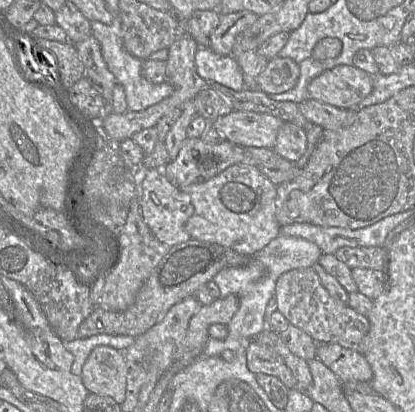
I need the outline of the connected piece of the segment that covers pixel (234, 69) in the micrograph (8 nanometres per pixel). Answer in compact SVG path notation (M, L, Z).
M198 46L195 66L198 75L206 82L215 82L235 91L245 89L242 71L232 55L219 55L210 47Z

